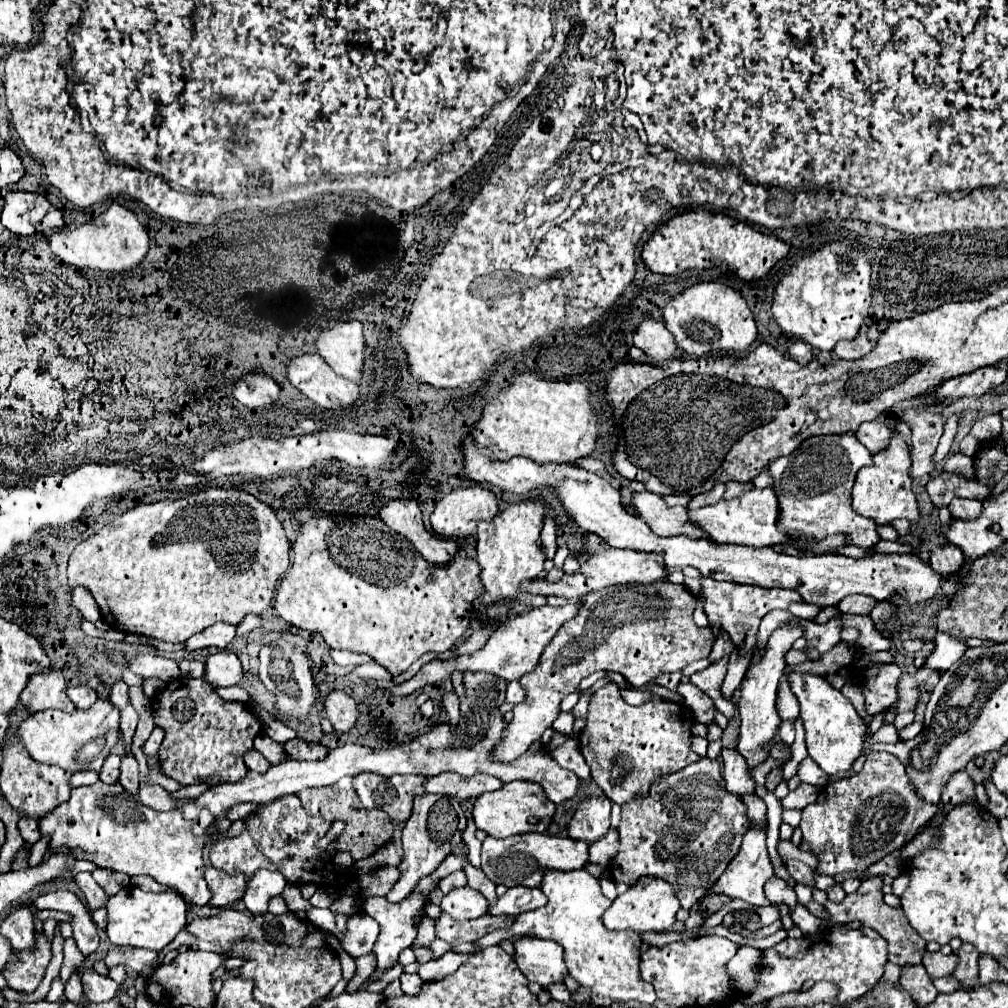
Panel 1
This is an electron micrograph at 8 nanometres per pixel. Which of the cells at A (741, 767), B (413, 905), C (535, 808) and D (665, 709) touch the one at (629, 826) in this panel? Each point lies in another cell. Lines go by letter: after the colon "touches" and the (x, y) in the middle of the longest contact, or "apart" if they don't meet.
A: touches (725, 786)
B: apart
C: apart
D: touches (657, 778)

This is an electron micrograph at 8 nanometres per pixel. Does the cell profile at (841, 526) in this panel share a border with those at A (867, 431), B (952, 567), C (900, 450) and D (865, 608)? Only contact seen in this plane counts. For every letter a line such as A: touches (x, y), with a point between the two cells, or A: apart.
A: touches (862, 444)
B: apart
C: touches (851, 494)
D: apart

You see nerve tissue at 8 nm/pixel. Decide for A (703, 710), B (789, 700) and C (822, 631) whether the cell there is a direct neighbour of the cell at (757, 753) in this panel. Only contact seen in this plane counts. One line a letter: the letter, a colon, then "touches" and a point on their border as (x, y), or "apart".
A: apart
B: touches (776, 697)
C: touches (802, 626)

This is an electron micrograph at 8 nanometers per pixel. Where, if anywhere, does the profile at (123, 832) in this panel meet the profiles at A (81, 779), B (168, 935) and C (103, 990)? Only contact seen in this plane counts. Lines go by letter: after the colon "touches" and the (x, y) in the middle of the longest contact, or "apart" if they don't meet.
A: touches (84, 785)
B: touches (179, 893)
C: apart

